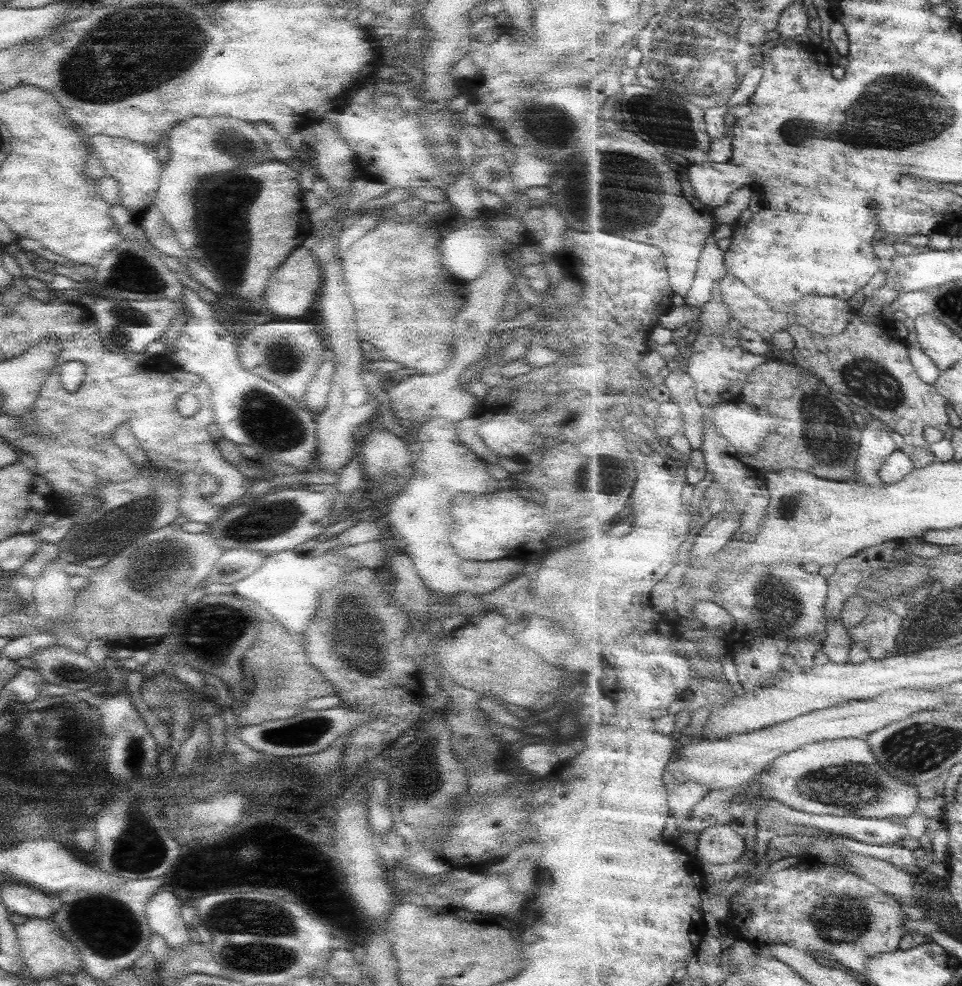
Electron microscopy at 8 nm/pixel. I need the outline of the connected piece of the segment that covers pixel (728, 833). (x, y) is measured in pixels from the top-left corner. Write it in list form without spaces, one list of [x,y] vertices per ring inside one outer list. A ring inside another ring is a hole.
[[[729,825],[703,830],[698,845],[696,854],[707,866],[738,863],[746,852],[746,840]]]

